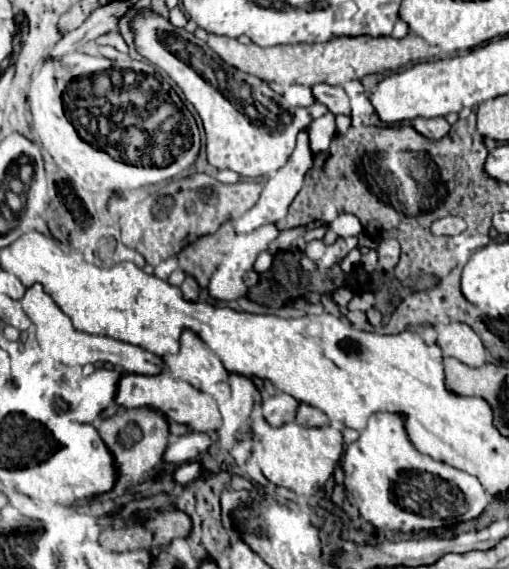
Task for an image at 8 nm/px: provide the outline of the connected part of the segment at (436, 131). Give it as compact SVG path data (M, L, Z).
M419 117L419 119L413 119L411 125L413 125L423 137L435 139L435 141L443 139L443 137L449 133L449 129L451 129L451 125L449 125L443 117L435 117L435 119L421 119L421 117Z

